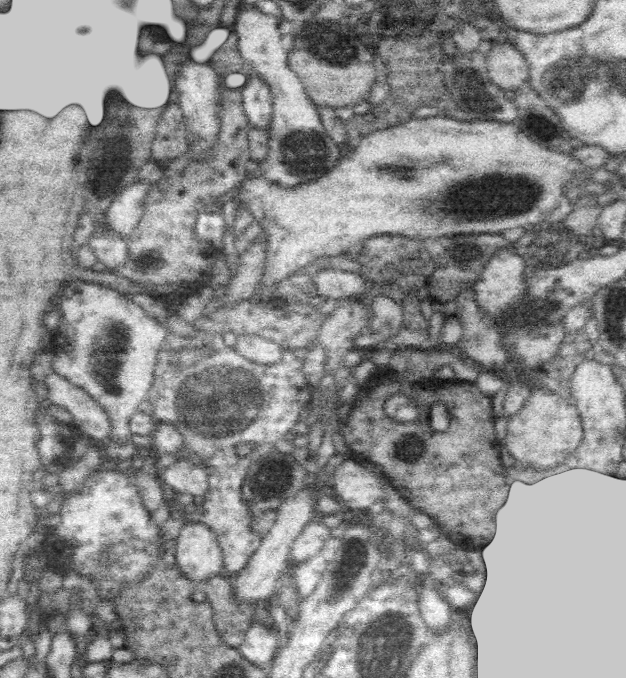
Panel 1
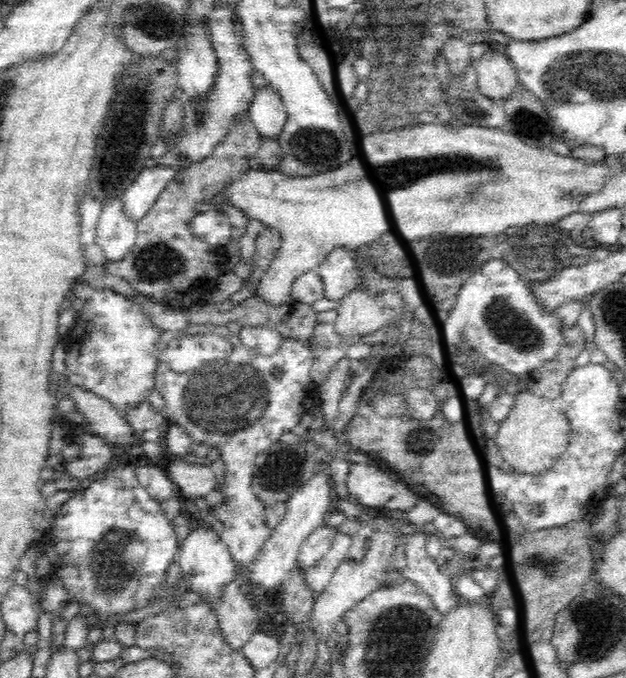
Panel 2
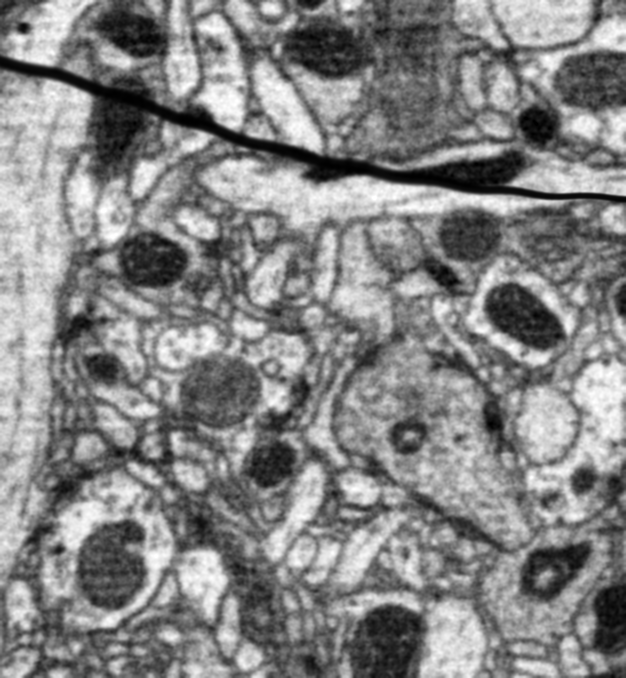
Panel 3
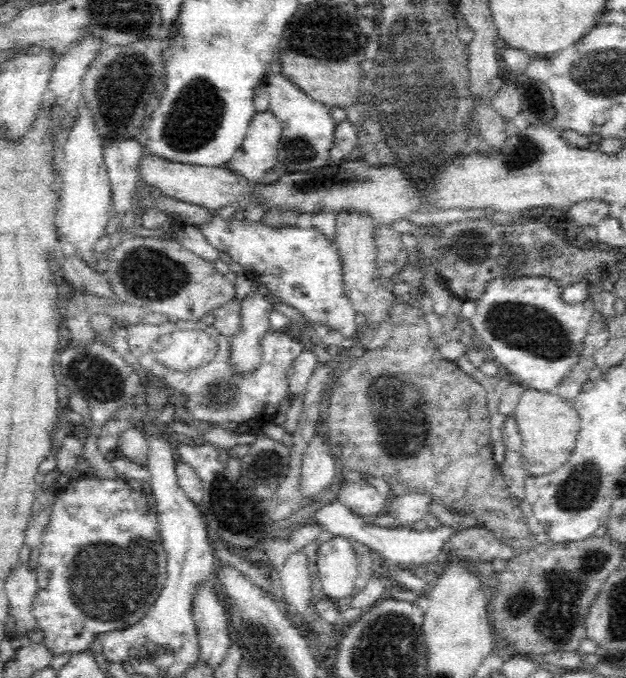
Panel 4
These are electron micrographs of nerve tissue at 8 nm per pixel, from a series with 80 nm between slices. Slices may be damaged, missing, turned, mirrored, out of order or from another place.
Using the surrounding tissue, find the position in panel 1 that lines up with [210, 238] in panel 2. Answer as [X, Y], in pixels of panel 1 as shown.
[202, 241]

